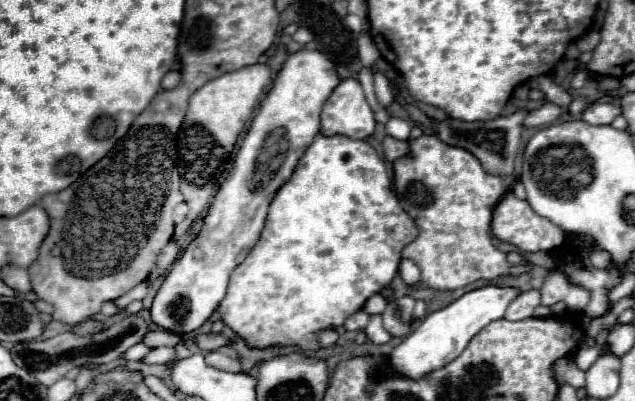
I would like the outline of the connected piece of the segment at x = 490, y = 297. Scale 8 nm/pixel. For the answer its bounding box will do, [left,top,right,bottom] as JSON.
[369,286,519,380]

